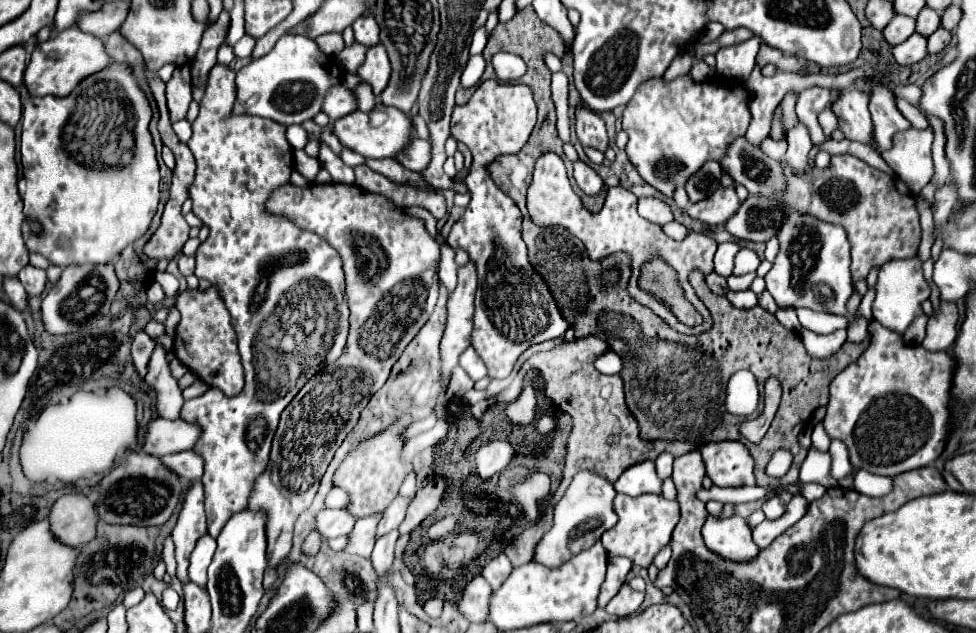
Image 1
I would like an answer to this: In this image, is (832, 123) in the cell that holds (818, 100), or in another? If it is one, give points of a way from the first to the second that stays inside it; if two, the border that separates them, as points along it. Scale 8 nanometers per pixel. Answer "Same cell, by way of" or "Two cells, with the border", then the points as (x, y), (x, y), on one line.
Two cells, with the border (829, 139), (824, 136), (824, 131), (818, 122), (818, 116), (822, 110), (830, 107)

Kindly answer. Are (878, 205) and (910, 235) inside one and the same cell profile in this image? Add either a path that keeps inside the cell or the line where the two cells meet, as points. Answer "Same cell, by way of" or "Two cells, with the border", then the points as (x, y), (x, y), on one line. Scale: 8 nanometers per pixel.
Same cell, by way of (907, 231)

